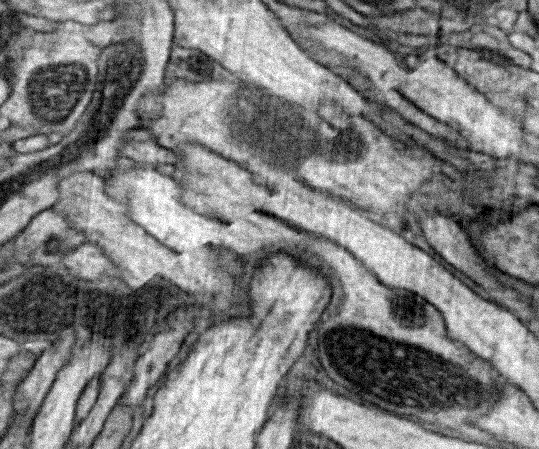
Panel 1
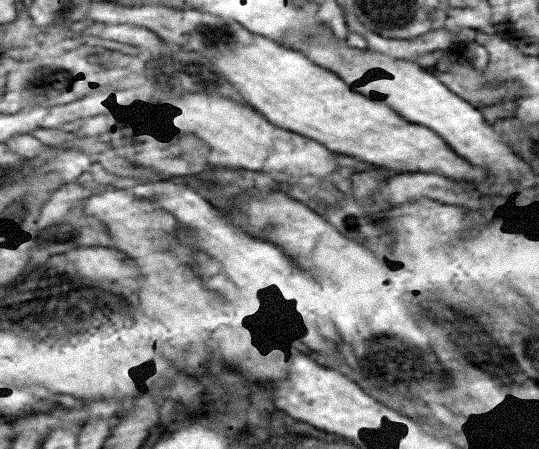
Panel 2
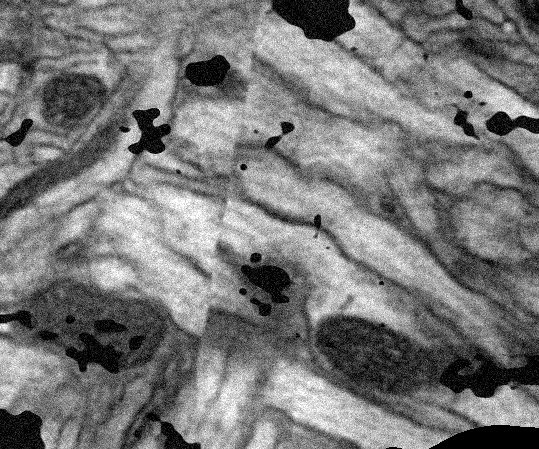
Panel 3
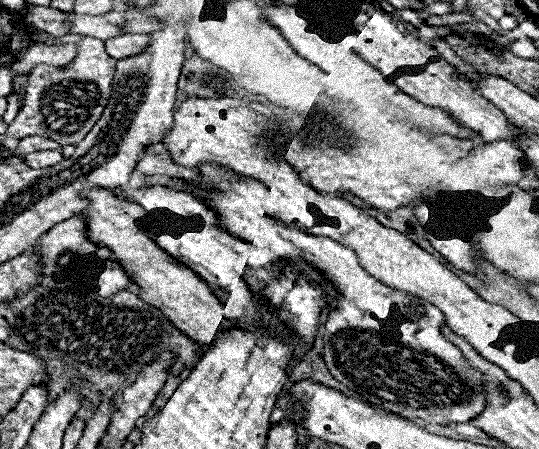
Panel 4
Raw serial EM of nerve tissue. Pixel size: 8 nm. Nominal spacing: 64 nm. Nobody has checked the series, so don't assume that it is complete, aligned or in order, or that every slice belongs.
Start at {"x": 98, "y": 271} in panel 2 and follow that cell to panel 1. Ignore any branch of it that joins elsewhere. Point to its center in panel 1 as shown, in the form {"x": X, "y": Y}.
{"x": 86, "y": 261}

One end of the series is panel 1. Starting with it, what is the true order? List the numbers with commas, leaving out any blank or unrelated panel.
1, 4, 3, 2

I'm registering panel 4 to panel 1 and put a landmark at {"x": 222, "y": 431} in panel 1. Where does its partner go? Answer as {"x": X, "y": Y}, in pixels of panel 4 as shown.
{"x": 228, "y": 434}

